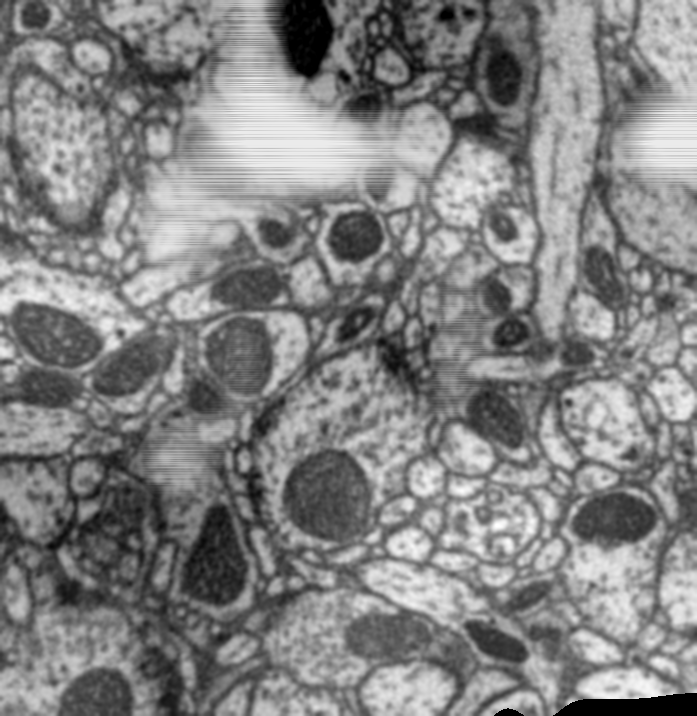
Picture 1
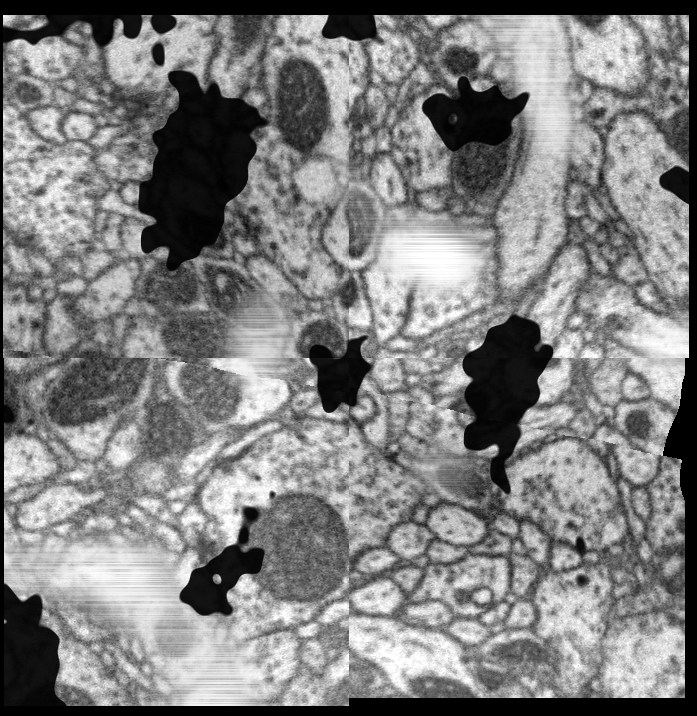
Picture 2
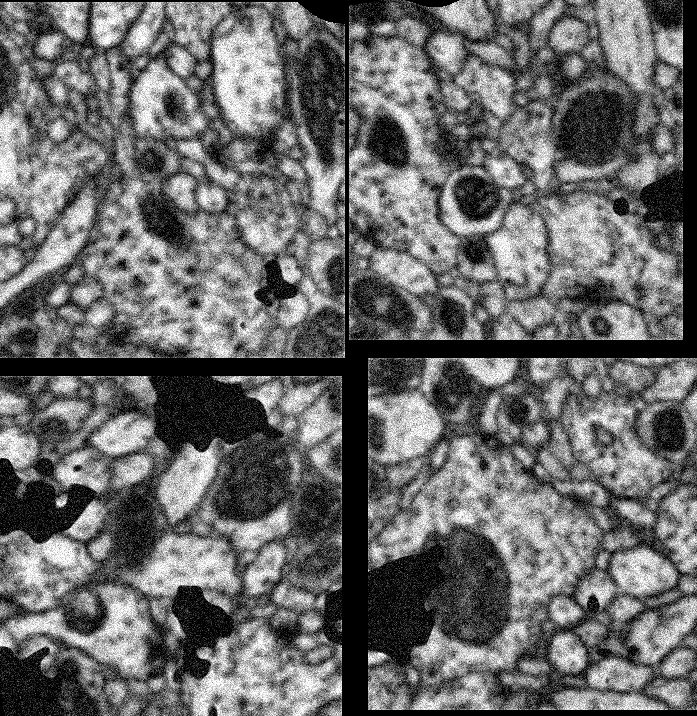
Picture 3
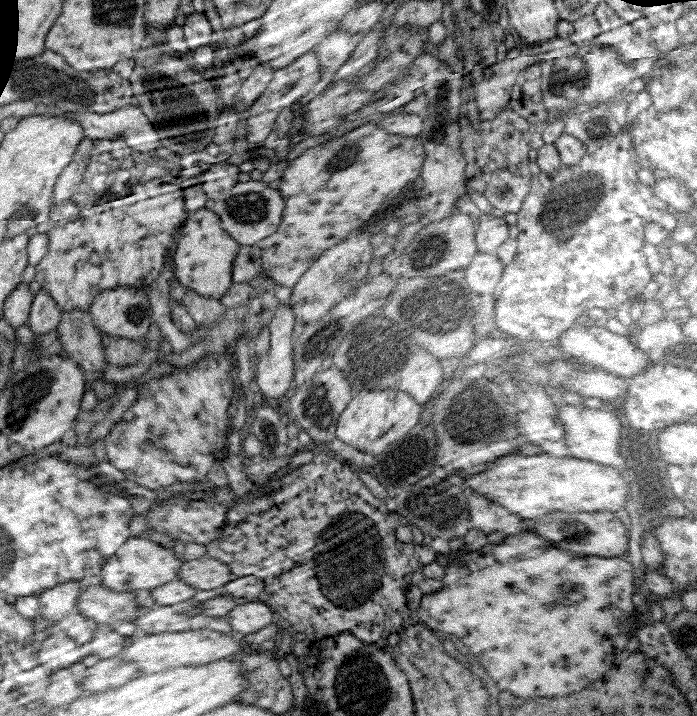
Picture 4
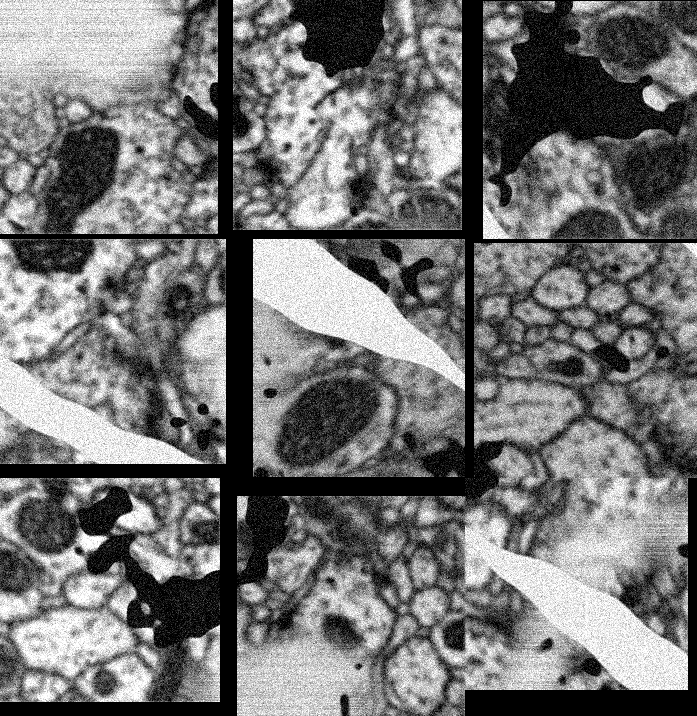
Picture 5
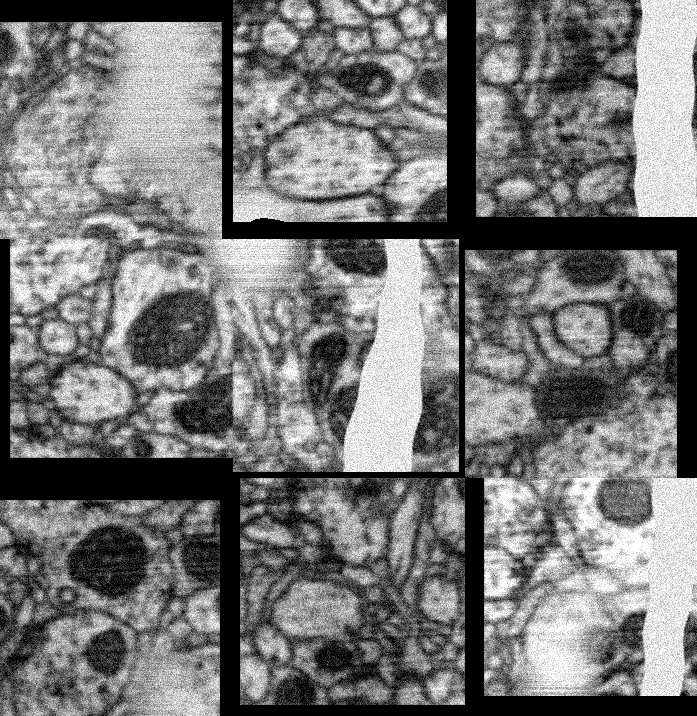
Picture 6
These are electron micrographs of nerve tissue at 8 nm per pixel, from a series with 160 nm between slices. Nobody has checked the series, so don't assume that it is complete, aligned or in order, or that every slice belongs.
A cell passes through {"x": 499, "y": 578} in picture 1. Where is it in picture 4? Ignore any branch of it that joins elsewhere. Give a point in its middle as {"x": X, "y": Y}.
{"x": 106, "y": 676}

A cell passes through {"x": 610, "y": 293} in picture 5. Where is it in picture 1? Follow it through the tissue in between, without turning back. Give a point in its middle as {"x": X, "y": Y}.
{"x": 428, "y": 477}

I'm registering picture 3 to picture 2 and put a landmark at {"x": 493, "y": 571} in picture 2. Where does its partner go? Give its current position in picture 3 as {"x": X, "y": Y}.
{"x": 666, "y": 619}

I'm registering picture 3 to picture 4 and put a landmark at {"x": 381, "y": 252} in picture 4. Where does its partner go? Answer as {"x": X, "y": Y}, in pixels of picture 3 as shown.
{"x": 369, "y": 255}

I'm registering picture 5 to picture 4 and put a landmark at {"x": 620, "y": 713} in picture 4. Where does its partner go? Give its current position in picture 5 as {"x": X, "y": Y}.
{"x": 89, "y": 378}

